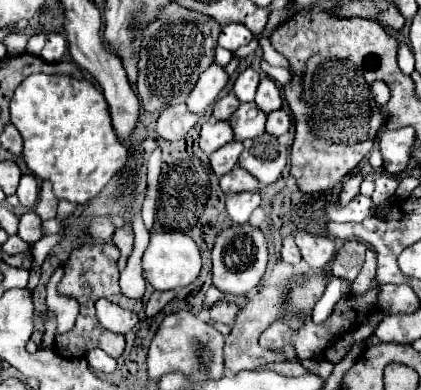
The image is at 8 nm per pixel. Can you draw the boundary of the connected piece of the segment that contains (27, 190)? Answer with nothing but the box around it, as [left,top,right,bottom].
[16,174,40,208]

